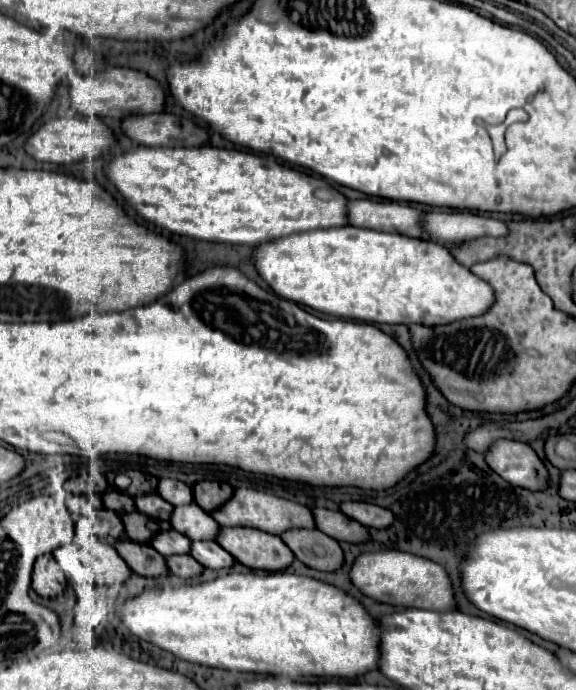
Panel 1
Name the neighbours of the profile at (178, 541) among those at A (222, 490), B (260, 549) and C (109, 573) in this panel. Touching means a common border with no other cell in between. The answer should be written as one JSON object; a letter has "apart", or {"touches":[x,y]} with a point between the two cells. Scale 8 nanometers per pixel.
{"A":"apart","B":"apart","C":"apart"}

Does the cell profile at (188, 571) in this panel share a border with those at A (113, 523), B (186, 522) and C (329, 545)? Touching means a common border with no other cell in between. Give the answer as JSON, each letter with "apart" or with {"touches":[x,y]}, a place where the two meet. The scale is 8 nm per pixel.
{"A":"apart","B":"apart","C":"apart"}

